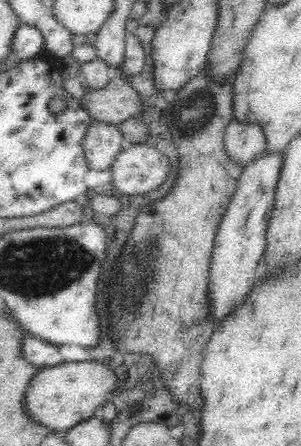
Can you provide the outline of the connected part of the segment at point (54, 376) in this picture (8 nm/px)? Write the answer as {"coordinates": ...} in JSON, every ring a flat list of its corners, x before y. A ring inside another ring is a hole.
{"coordinates":[[96,360,64,362,60,365,41,368,39,373,31,381,27,391,27,408,32,418,46,424,52,430,70,430,78,423,83,422,96,412,96,409,103,408,120,385,120,377,111,364,100,363]]}

